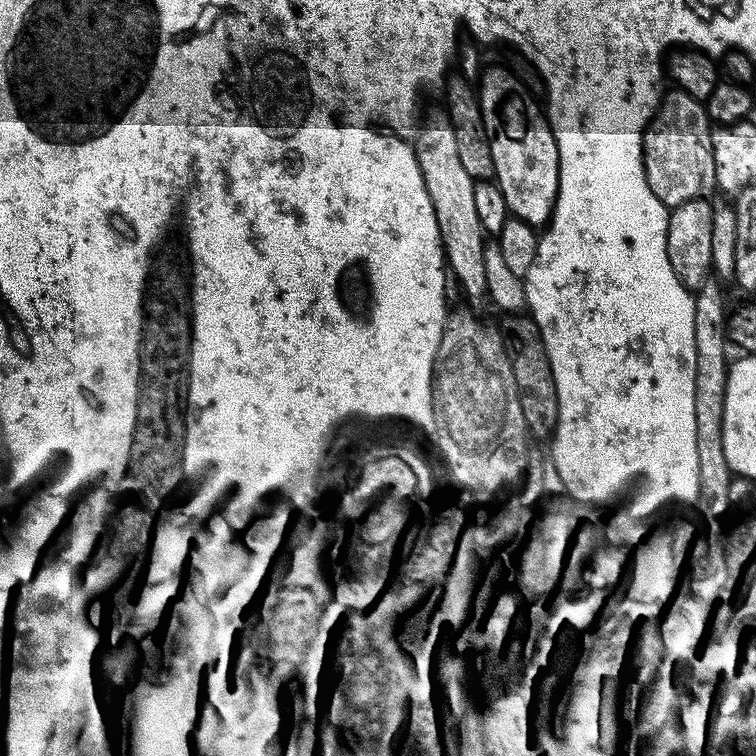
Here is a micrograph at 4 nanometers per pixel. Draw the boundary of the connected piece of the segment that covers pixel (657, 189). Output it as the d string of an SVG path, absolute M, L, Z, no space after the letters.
M675 94L661 103L657 113L652 117L650 126L644 129L644 169L650 190L664 203L665 208L671 210L682 206L691 200L711 197L716 188L716 163L712 149L712 129L714 127L708 119L708 109L693 96Z

